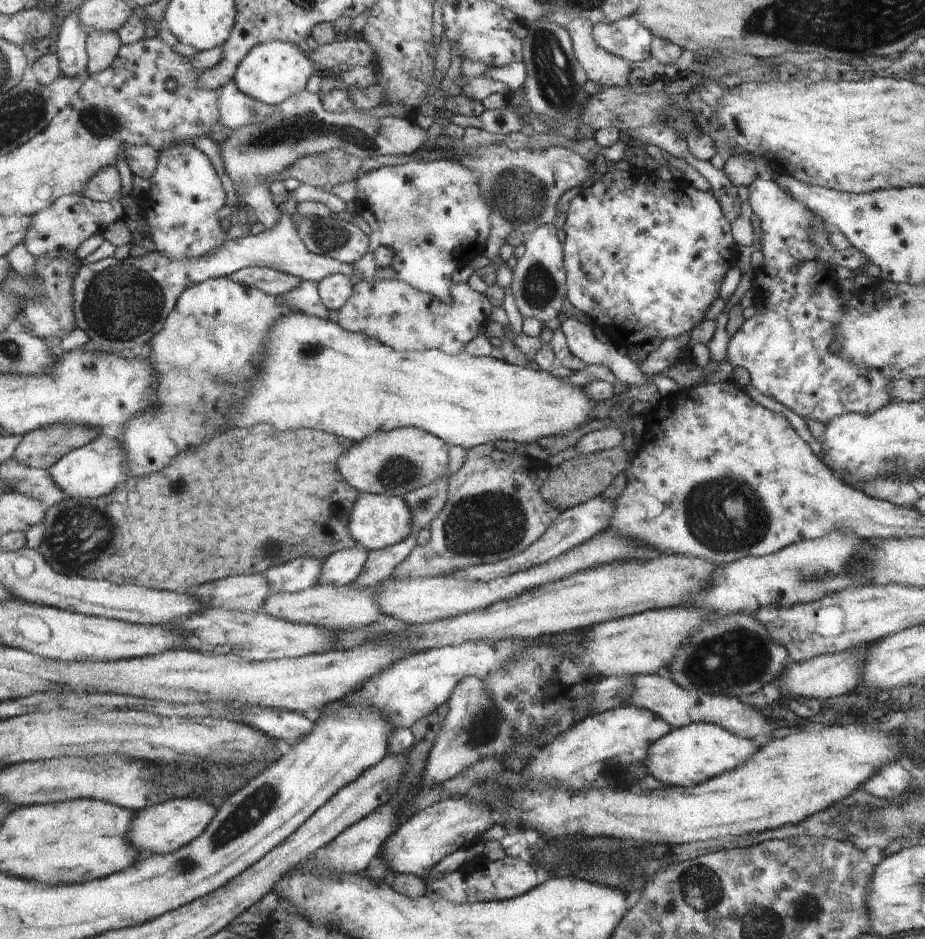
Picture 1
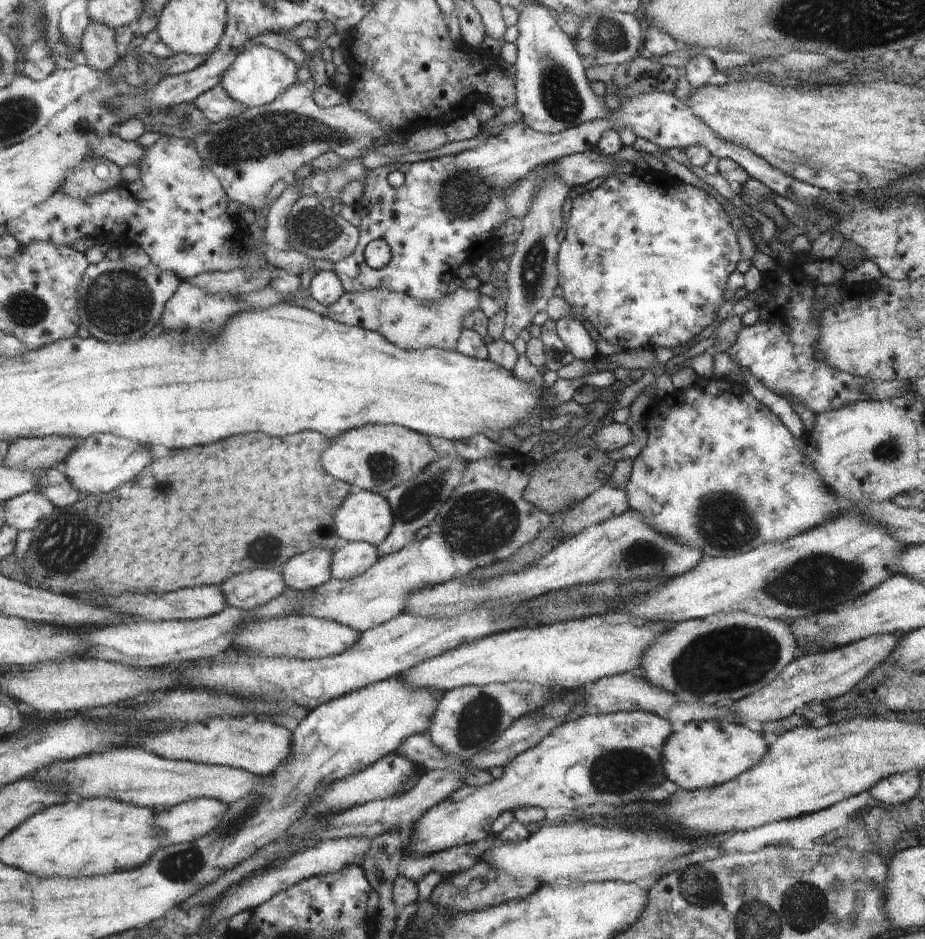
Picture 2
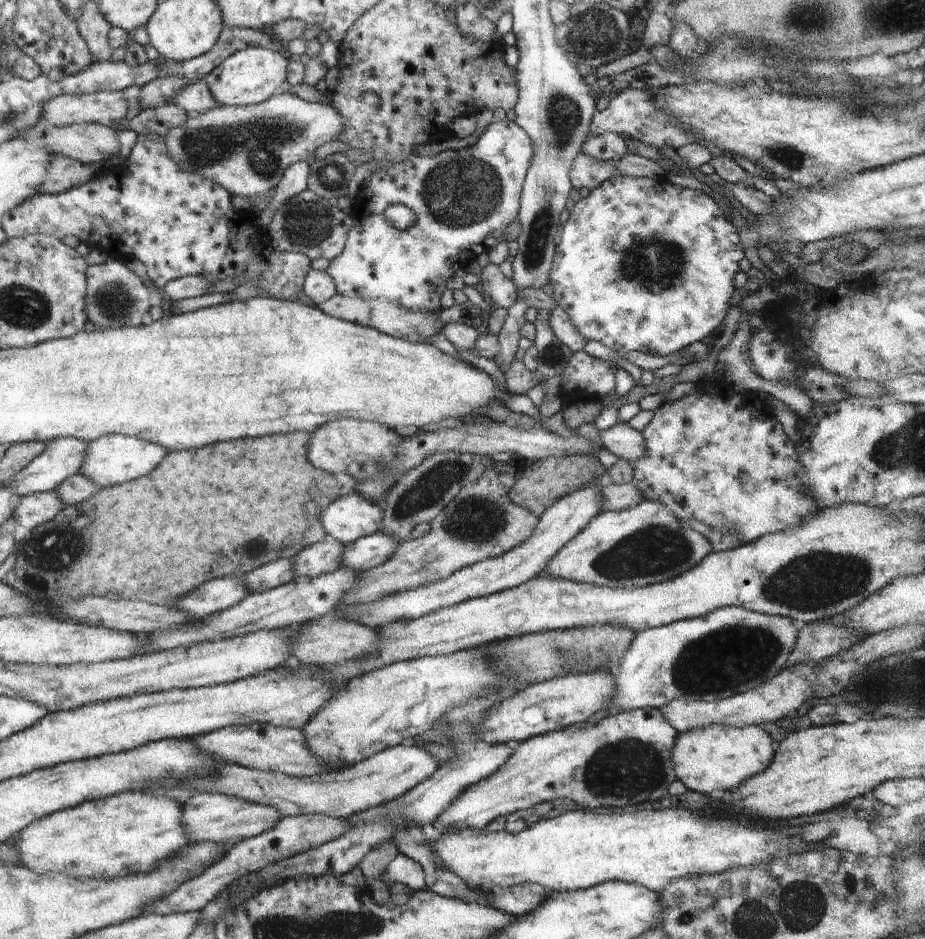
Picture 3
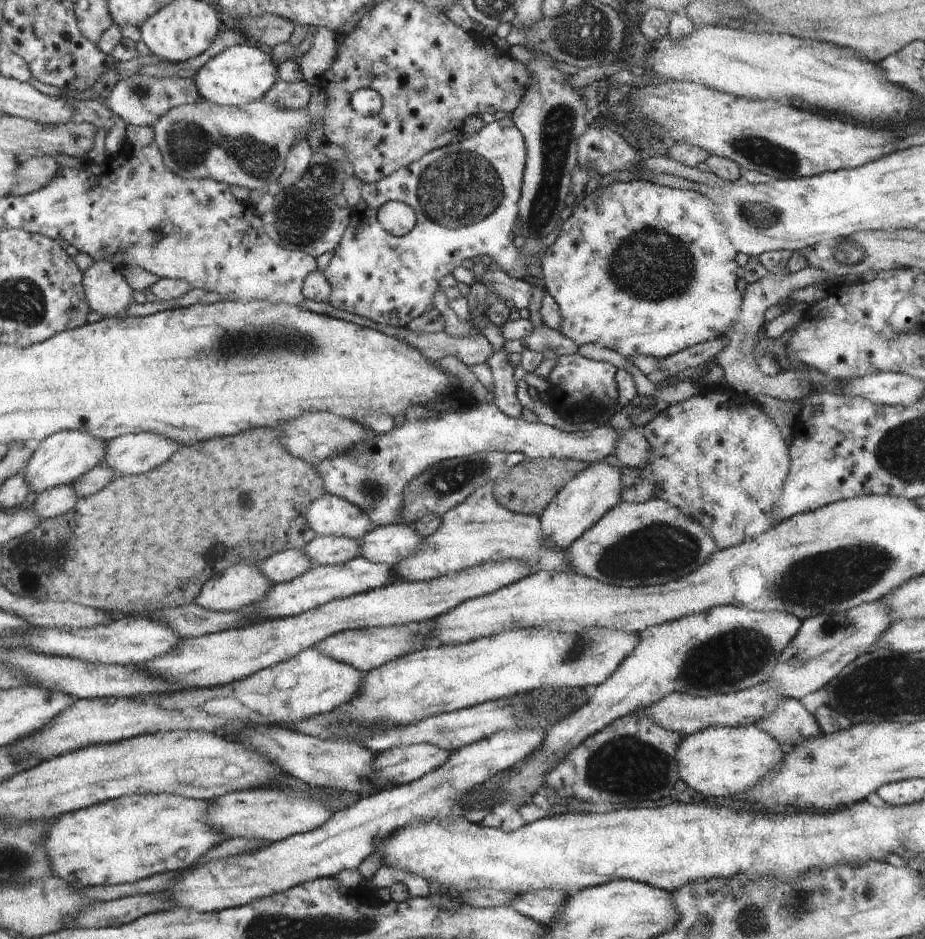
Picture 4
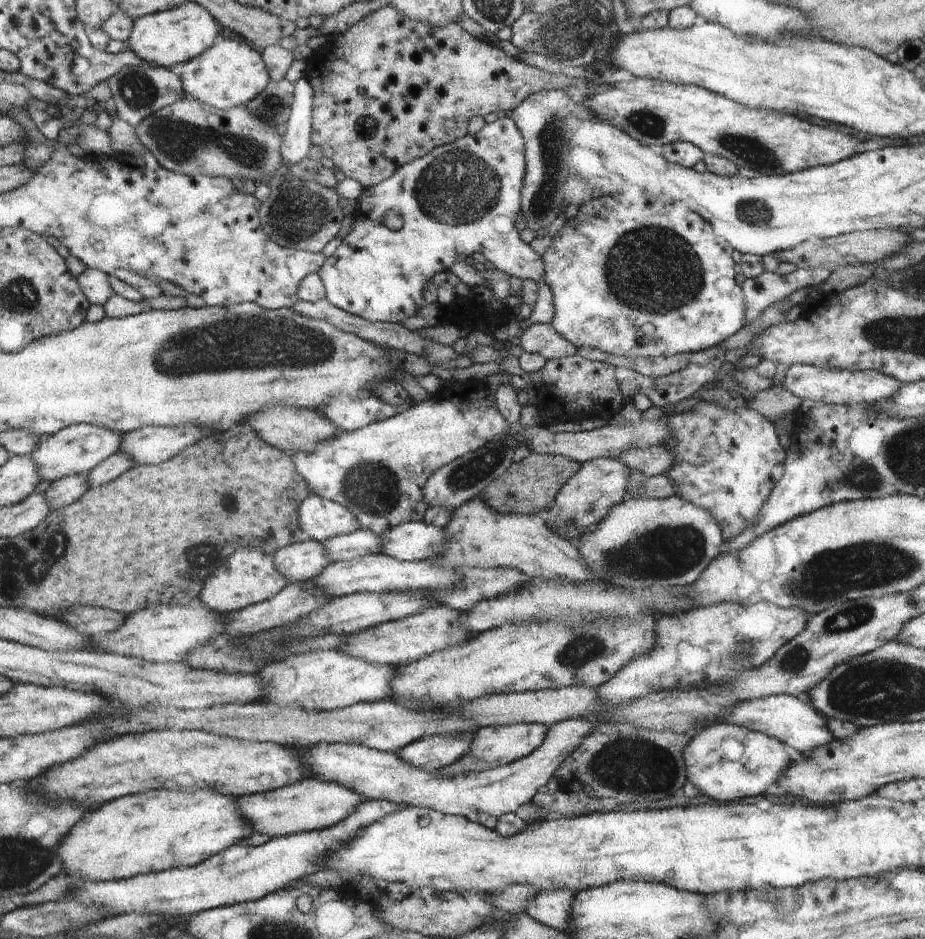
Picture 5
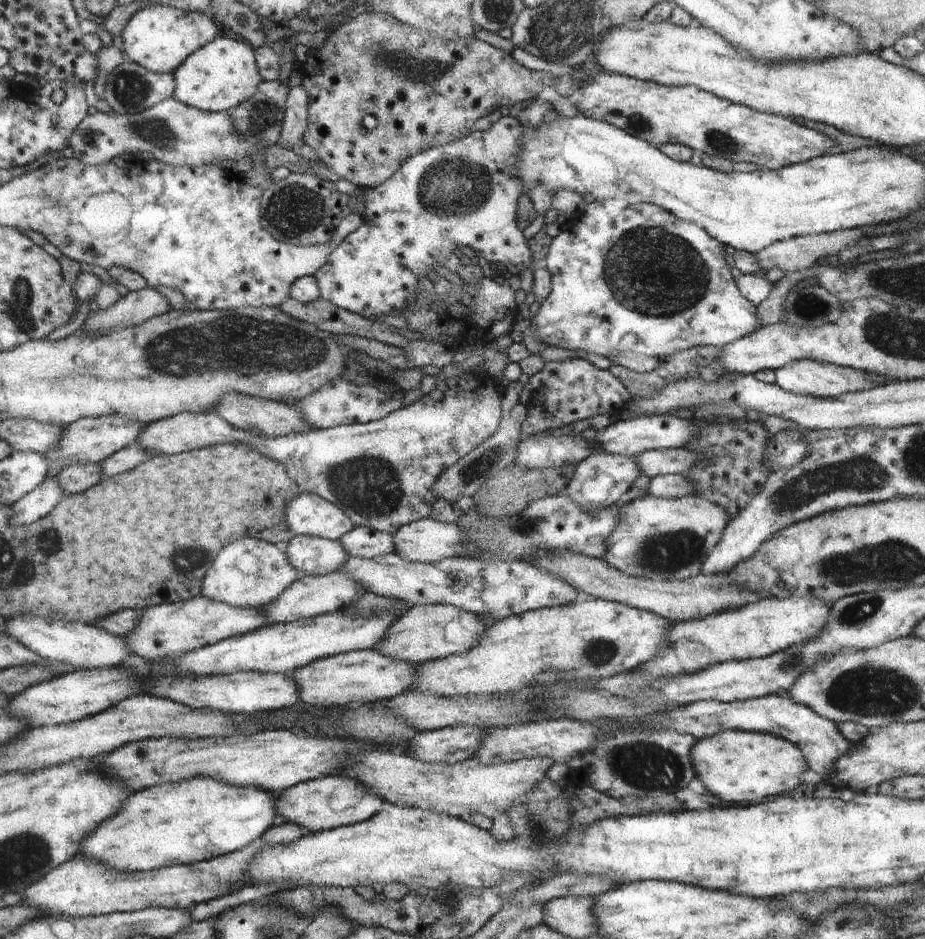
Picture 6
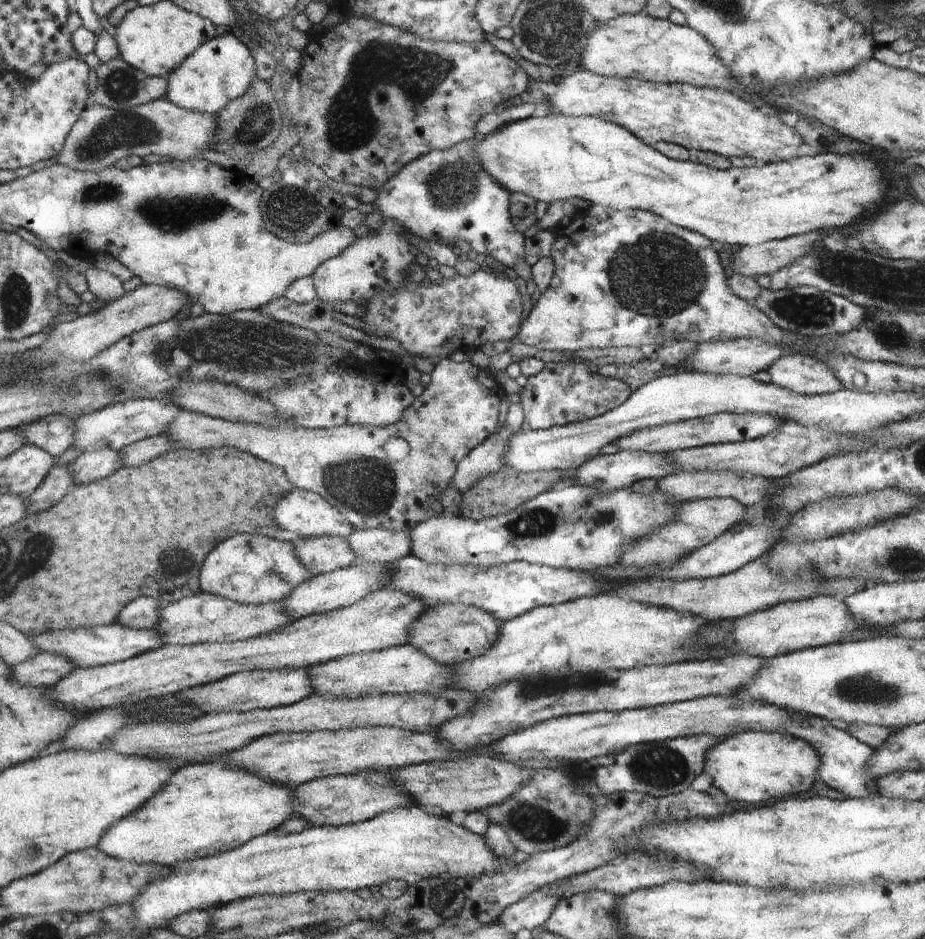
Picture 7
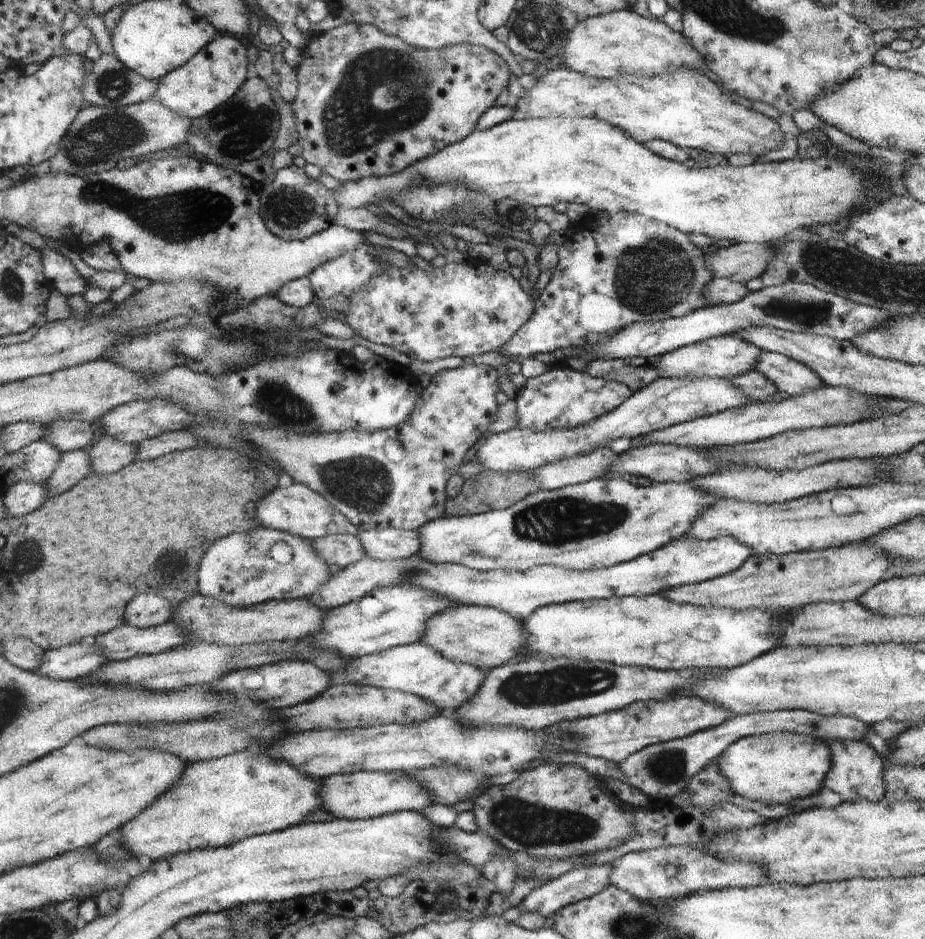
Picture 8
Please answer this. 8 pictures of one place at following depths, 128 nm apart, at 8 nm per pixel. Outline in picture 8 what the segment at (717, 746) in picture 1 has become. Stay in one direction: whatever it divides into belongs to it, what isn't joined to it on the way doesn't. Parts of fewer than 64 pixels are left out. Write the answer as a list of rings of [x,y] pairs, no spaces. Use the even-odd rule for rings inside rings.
[[[788,731],[750,735],[732,743],[720,760],[724,776],[731,781],[732,792],[748,800],[784,804],[816,794],[826,783],[826,776],[831,771],[831,747],[823,739]]]

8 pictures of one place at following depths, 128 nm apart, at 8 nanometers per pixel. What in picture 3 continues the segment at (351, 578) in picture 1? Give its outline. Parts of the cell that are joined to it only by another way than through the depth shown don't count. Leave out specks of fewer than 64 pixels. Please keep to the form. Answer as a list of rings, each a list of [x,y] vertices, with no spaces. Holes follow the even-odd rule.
[[[378,531],[372,536],[365,536],[355,543],[345,545],[342,565],[356,572],[368,571],[386,563],[396,551],[400,542],[387,533]]]

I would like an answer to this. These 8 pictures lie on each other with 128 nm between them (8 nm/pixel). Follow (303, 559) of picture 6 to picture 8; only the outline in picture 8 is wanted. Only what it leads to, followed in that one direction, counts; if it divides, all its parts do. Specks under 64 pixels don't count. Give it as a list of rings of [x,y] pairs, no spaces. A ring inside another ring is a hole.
[[[338,533],[323,536],[313,542],[316,552],[331,566],[338,569],[350,567],[367,555],[366,546],[359,535]]]

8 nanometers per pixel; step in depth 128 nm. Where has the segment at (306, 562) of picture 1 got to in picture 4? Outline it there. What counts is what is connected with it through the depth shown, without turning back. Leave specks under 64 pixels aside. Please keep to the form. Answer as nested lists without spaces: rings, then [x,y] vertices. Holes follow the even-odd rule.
[[[317,534],[314,542],[308,543],[303,551],[318,566],[338,566],[360,555],[361,540]]]

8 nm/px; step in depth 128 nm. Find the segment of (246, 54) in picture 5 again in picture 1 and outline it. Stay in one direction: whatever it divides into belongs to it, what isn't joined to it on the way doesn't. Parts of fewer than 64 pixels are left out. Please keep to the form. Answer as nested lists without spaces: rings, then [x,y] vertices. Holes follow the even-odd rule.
[[[272,40],[262,43],[242,60],[236,69],[235,81],[240,92],[247,93],[258,102],[278,106],[291,96],[298,95],[302,88],[306,86],[310,74],[312,74],[312,64],[304,58],[304,47],[282,40]]]

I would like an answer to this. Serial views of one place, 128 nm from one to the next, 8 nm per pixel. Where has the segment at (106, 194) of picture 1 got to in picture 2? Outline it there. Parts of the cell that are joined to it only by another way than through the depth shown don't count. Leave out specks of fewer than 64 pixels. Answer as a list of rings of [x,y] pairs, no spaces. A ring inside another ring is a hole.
[[[97,157],[84,160],[82,166],[76,168],[76,172],[72,172],[63,191],[70,196],[87,199],[88,196],[100,196],[112,192],[116,187],[120,188],[120,184],[124,184],[122,167],[114,161],[110,162],[110,178],[100,179],[94,170],[99,162],[100,159]]]

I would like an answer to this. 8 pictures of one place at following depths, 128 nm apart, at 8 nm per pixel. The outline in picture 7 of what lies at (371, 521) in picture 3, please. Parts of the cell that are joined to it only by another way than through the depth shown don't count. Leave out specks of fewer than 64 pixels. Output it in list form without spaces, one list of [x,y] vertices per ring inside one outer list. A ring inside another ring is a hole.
[[[293,488],[290,495],[285,496],[284,500],[279,500],[275,518],[276,524],[279,524],[280,528],[285,528],[288,532],[299,532],[301,538],[324,535],[348,537],[355,531],[355,525],[329,501],[324,500],[315,492],[299,488]]]

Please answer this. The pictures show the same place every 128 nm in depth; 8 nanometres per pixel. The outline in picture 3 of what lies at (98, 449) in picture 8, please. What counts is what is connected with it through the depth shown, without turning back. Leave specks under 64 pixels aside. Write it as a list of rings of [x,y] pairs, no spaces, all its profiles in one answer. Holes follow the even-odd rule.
[[[56,491],[26,495],[22,497],[22,504],[16,510],[14,518],[19,526],[33,531],[41,524],[54,520],[65,506],[62,496]]]

